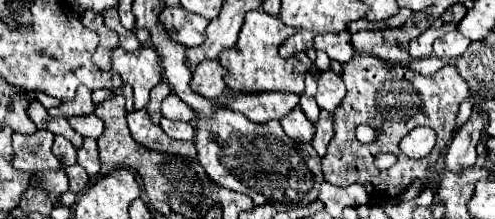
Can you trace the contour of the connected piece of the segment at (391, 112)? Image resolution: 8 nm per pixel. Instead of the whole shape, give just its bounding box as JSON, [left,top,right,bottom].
[323,53,471,201]

